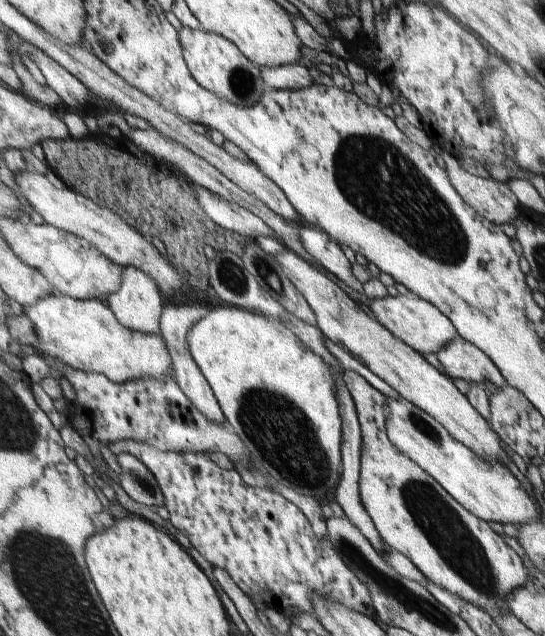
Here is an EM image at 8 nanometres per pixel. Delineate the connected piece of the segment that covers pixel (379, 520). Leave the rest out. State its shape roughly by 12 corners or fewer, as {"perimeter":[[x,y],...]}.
{"perimeter":[[344,371],[358,501],[380,539],[484,613],[518,555],[390,447],[384,395]]}

